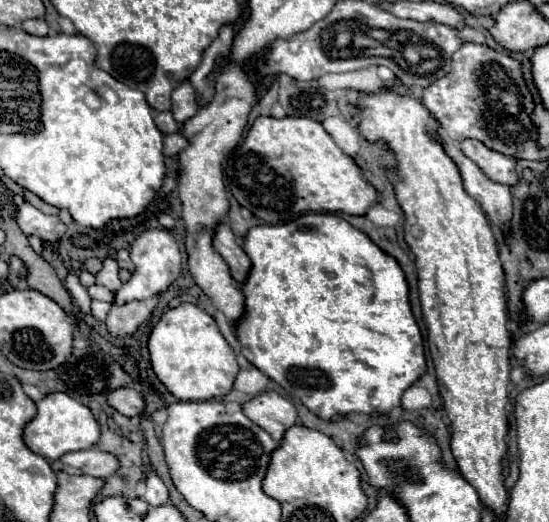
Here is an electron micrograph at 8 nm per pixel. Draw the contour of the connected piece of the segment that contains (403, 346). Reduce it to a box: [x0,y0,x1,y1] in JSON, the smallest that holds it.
[235,212,425,420]

